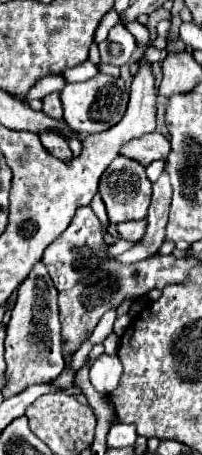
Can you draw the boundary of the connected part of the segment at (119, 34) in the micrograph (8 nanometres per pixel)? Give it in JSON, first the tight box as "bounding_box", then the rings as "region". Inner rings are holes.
{"bounding_box":[99,25,135,67],"region":[[[115,25],[107,39],[103,43],[99,43],[99,51],[101,51],[101,63],[113,63],[117,67],[127,65],[131,59],[131,53],[135,49],[135,38],[125,27]]]}

